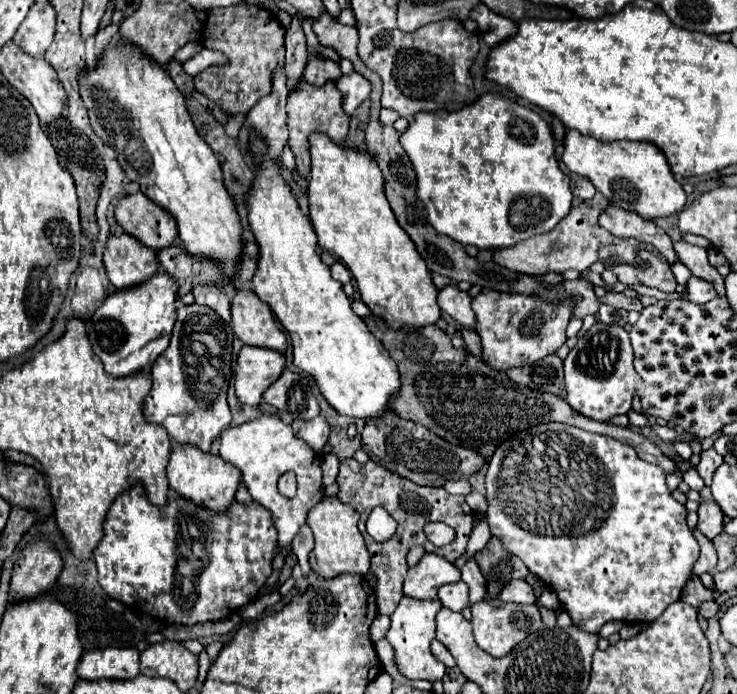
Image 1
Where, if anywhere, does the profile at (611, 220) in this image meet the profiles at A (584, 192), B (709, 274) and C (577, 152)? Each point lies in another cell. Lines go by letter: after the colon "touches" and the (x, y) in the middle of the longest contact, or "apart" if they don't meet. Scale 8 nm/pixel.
A: apart
B: touches (675, 251)
C: touches (632, 211)

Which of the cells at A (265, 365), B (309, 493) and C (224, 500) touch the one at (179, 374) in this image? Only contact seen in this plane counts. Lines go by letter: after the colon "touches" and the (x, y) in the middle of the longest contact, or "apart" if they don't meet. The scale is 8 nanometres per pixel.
A: touches (233, 372)
B: touches (222, 430)
C: touches (192, 444)

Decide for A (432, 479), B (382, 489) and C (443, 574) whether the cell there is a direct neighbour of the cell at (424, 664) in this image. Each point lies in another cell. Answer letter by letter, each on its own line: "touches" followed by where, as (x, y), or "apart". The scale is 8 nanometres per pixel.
A: apart
B: touches (396, 606)
C: touches (419, 598)

